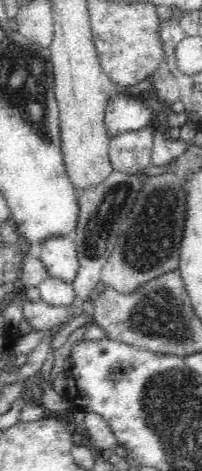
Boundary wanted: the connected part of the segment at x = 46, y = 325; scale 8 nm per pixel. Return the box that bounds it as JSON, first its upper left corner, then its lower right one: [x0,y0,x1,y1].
[22,300,78,332]

